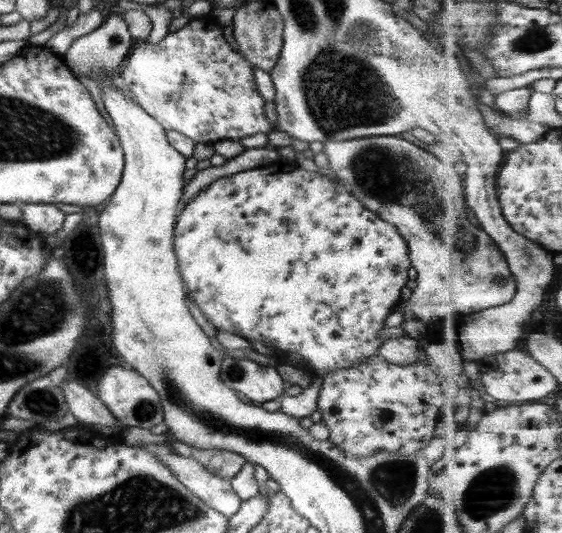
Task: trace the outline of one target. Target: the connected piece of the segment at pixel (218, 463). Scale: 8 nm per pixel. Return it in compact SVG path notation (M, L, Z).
M170 441L167 444L176 455L195 459L206 471L230 482L248 462L246 457L230 450L199 450L179 441Z

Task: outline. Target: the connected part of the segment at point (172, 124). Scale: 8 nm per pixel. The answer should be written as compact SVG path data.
M191 18L184 28L167 32L160 41L150 43L147 40L136 49L133 48L117 77L128 86L137 104L165 131L175 130L195 143L212 144L222 139L240 140L258 132L268 135L276 130L264 113L267 101L262 99L256 89L254 68L242 53L232 49L219 24L214 22L207 25L201 18Z

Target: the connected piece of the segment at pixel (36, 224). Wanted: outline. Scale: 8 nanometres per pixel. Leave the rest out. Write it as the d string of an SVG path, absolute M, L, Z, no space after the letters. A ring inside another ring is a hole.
M23 203L22 224L26 225L31 231L41 233L42 236L55 234L62 228L66 216L54 204L46 203Z

